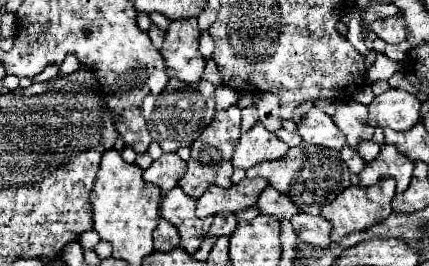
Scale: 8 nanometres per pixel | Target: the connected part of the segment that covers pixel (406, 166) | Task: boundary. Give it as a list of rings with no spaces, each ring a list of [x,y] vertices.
[[[385,144],[379,156],[373,162],[365,164],[365,168],[359,174],[359,180],[361,186],[369,186],[383,178],[395,178],[397,192],[405,192],[411,182],[411,174],[413,174],[413,162],[409,162],[409,158],[399,154],[395,146]]]

